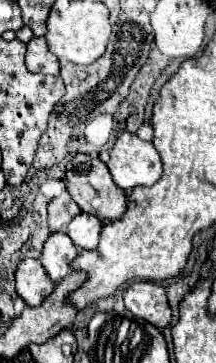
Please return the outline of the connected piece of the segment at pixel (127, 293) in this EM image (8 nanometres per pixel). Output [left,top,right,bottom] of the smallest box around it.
[123,283,171,329]

